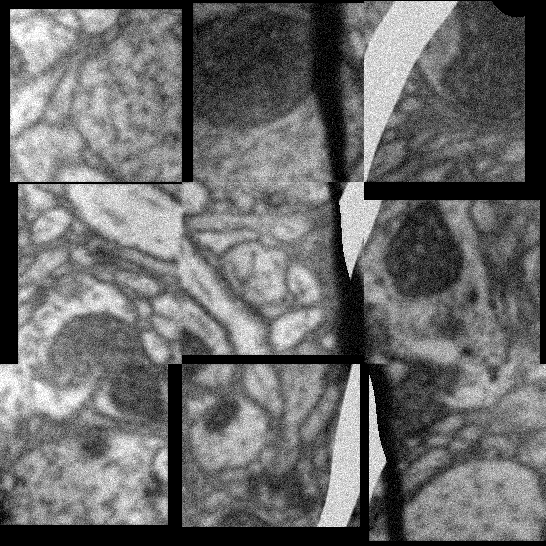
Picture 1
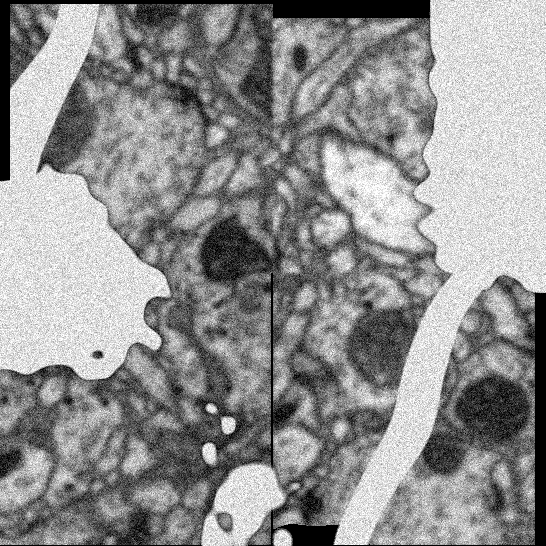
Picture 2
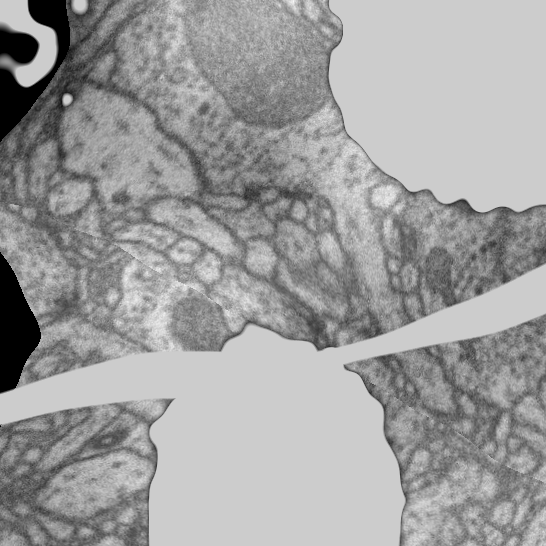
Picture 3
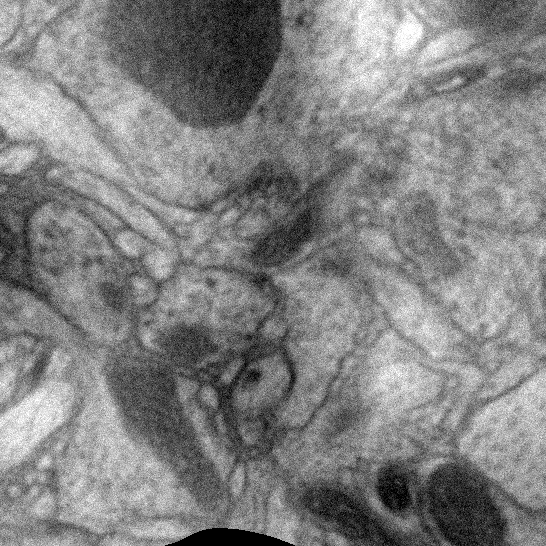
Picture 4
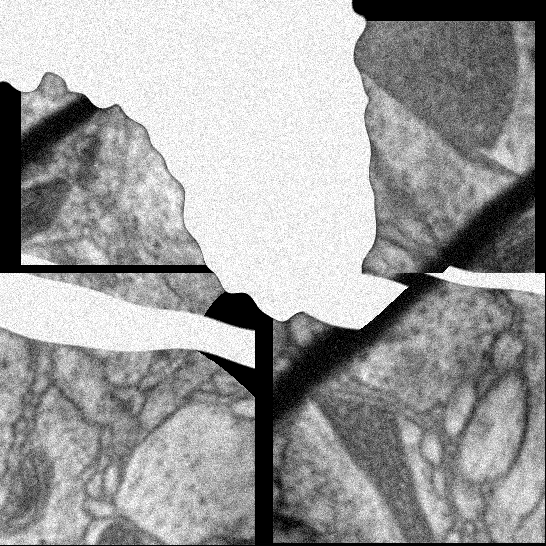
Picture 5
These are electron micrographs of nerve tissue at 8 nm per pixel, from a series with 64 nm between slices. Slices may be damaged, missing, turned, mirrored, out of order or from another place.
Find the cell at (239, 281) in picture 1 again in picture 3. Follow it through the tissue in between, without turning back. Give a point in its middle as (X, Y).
(295, 244)

